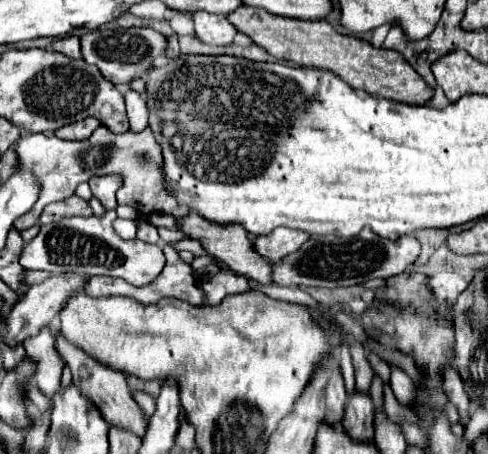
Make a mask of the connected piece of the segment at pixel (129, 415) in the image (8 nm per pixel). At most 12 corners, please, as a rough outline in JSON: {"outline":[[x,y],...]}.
{"outline":[[54,333],[74,385],[110,425],[142,437],[140,413],[122,371]]}

